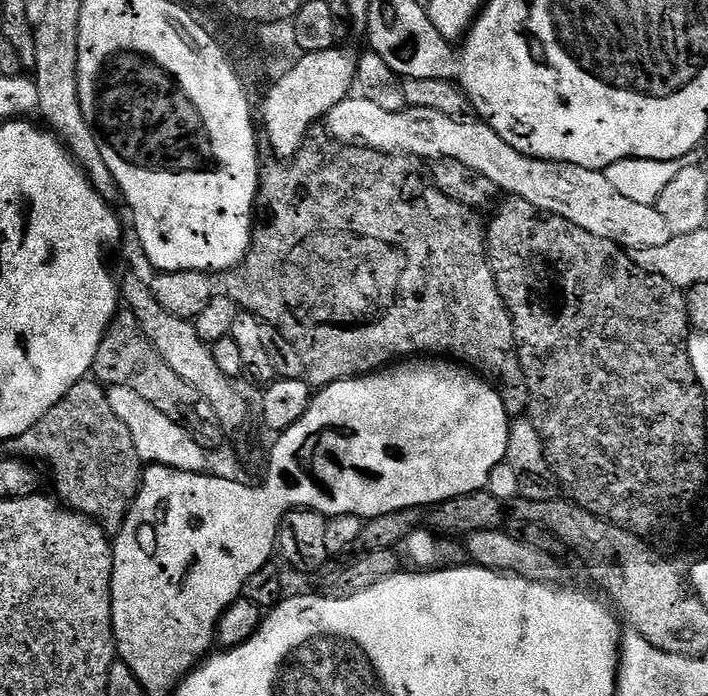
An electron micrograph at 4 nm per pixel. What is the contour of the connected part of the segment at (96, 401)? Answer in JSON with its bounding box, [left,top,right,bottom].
[6,378,142,534]

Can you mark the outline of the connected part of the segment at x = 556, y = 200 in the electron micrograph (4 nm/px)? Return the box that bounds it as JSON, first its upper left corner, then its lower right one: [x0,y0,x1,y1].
[327,94,673,250]

